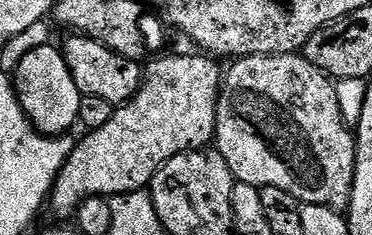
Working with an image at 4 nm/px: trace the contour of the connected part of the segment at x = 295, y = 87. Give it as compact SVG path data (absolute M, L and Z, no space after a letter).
M291 52L285 56L241 56L235 61L232 69L223 73L220 81L220 97L216 100L216 135L214 148L226 158L226 166L230 166L233 177L239 183L249 184L255 188L278 186L278 190L286 190L286 194L294 194L301 204L321 204L330 206L335 212L344 212L352 197L354 186L354 170L356 169L356 137L351 127L344 125L344 112L340 109L340 96L336 93L337 85L332 77L326 75L318 66L314 66L303 54Z

